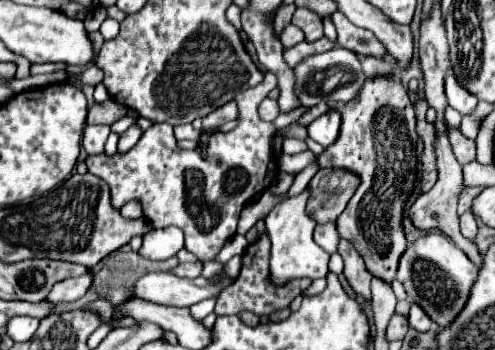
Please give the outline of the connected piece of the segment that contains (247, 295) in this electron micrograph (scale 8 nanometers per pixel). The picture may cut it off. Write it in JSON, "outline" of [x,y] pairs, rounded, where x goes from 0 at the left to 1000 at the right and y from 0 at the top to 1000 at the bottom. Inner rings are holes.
{"outline":[[[525,671],[513,694],[505,694],[489,729],[489,774],[485,786],[473,797],[469,814],[461,814],[453,831],[444,831],[440,843],[440,860],[436,860],[436,900],[477,900],[477,894],[489,894],[489,889],[509,889],[517,900],[545,900],[549,889],[562,889],[562,883],[574,883],[586,871],[586,860],[602,843],[610,843],[630,797],[622,791],[610,791],[610,797],[590,797],[574,814],[554,814],[545,803],[545,683],[541,671]]]}

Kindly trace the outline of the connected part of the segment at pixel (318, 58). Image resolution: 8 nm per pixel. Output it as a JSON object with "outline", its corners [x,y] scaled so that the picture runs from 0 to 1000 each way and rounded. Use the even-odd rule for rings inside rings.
{"outline":[[[679,134],[671,146],[614,169],[610,180],[598,186],[594,209],[598,209],[598,271],[614,306],[630,306],[651,289],[703,294],[703,289],[719,283],[719,271],[727,266],[727,254],[739,231],[739,214],[731,209],[731,186],[723,174],[723,157],[703,140],[691,140],[691,134]]]}

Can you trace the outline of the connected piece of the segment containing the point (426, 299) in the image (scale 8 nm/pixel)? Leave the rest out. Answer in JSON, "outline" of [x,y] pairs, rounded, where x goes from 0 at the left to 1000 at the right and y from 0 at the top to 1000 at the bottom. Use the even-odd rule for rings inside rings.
{"outline":[[[861,671],[824,700],[808,740],[804,803],[816,814],[828,854],[857,883],[857,894],[889,934],[901,940],[933,894],[949,826],[962,809],[966,763],[897,671]]]}

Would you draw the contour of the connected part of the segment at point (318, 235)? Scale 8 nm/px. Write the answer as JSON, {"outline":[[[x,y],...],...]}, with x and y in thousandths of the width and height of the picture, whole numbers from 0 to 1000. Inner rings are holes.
{"outline":[[[651,637],[651,643],[642,643],[642,649],[634,654],[634,689],[638,689],[655,717],[663,717],[667,729],[679,723],[683,689],[687,689],[679,637]]]}

